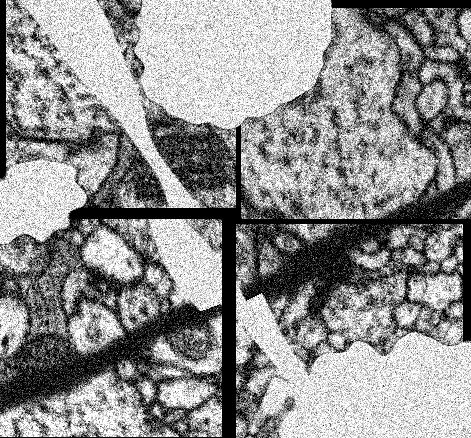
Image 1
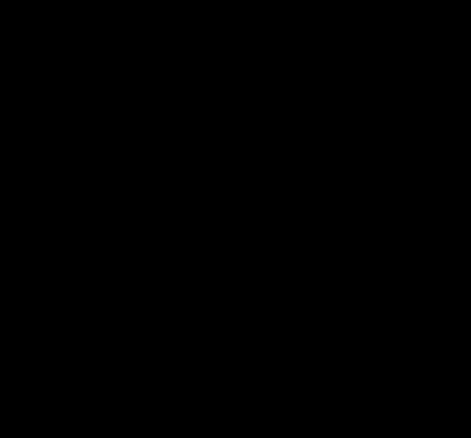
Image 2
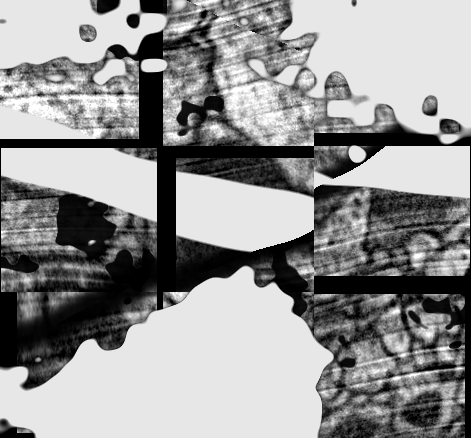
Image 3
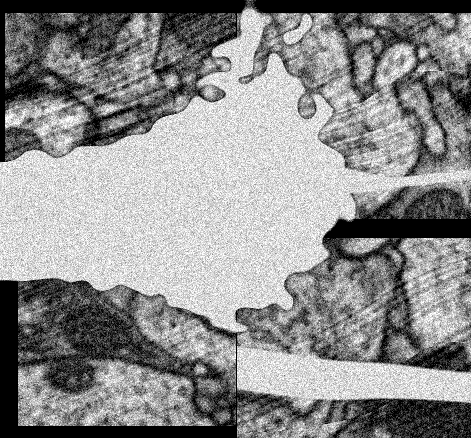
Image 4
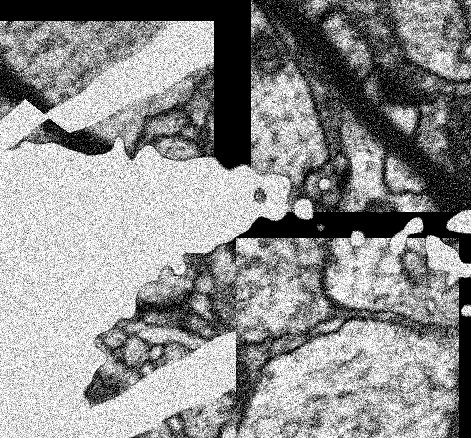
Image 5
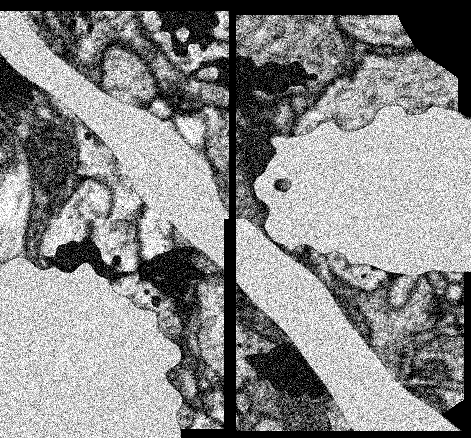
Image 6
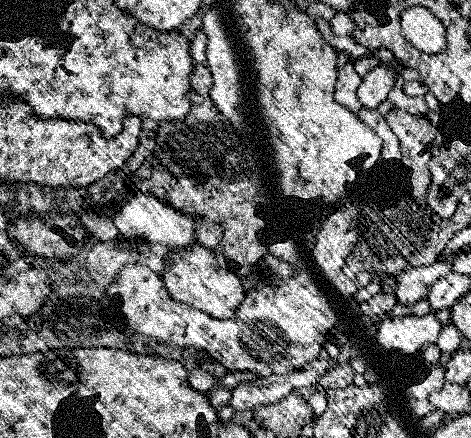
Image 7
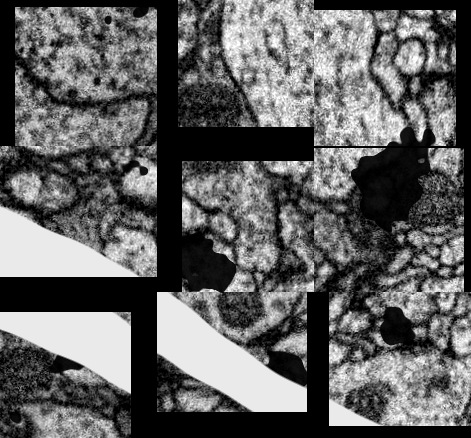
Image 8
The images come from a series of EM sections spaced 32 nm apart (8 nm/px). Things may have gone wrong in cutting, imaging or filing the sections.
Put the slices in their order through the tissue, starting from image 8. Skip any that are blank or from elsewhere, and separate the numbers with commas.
8, 1, 7, 5, 4, 3, 6

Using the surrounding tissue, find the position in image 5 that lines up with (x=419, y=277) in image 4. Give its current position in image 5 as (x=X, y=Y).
(x=319, y=353)

